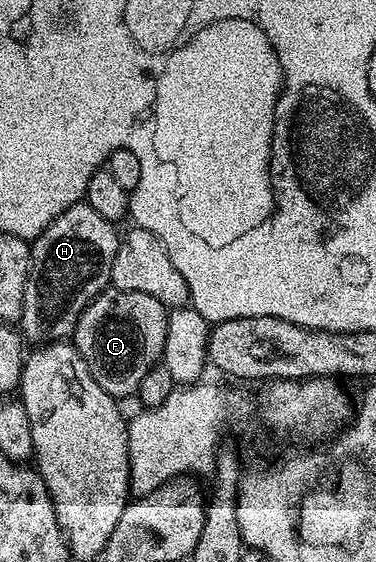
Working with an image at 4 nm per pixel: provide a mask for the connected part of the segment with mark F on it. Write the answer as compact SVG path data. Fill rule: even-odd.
M108 287L85 310L75 326L73 346L81 353L85 365L89 365L89 373L105 389L105 393L116 397L134 396L141 385L141 377L149 373L163 358L165 339L167 337L167 308L157 297L149 297L149 293L122 291L116 287Z

